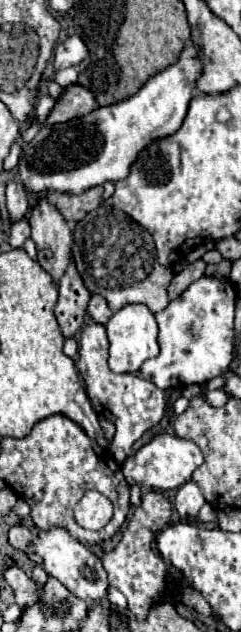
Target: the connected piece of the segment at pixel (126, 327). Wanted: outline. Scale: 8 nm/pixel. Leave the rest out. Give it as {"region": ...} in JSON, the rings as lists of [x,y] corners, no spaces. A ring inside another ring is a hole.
{"region":[[[129,304],[117,310],[105,324],[109,336],[109,368],[113,372],[137,372],[141,364],[159,354],[157,322],[145,304]]]}

